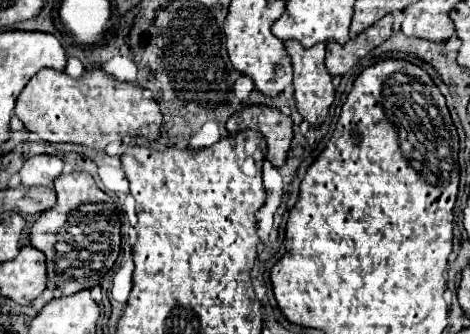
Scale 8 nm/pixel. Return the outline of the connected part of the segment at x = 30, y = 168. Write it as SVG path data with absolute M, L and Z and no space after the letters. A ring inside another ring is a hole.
M36 155L24 161L22 169L18 171L20 183L26 187L52 187L54 179L62 173L64 161L56 155Z

